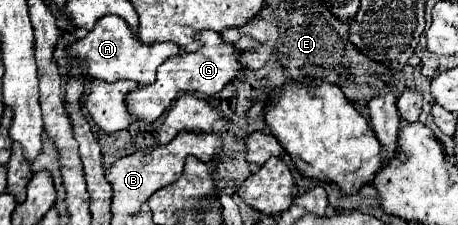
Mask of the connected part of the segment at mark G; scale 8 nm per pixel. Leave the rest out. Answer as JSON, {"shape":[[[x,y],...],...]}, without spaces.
{"shape":[[[211,30],[199,34],[199,40],[203,42],[201,50],[193,54],[181,54],[179,58],[169,58],[159,66],[159,76],[155,84],[141,86],[139,90],[131,92],[131,98],[127,98],[127,106],[135,118],[155,122],[165,110],[171,108],[177,96],[185,92],[197,92],[205,98],[215,98],[227,84],[231,84],[239,76],[239,70],[243,68],[239,60],[241,52],[233,44],[223,42],[221,34]]]}

